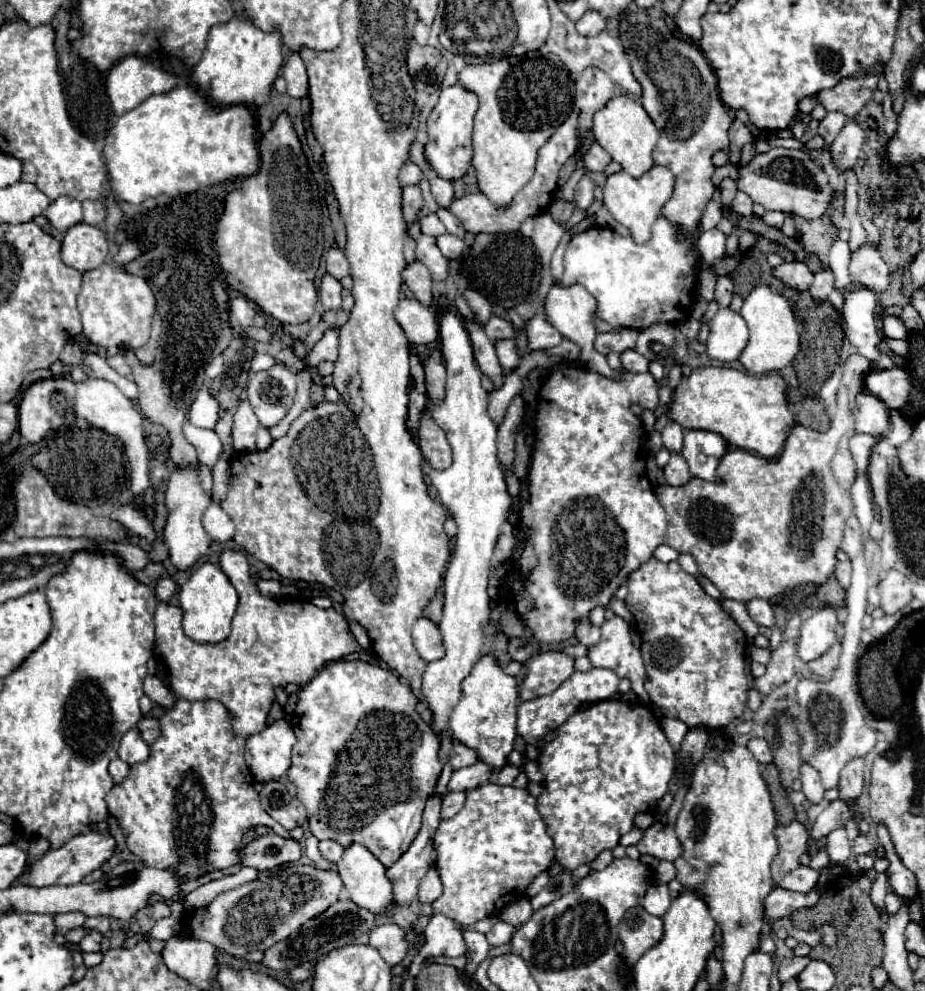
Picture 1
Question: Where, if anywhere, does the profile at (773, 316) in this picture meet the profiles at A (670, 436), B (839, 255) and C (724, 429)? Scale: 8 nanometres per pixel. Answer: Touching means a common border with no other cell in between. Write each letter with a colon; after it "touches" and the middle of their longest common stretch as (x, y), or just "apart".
A: apart
B: apart
C: touches (758, 375)

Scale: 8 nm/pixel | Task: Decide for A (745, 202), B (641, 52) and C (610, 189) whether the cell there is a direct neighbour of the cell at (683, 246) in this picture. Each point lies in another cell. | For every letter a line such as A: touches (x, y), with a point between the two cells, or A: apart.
A: apart
B: touches (675, 229)
C: touches (650, 235)

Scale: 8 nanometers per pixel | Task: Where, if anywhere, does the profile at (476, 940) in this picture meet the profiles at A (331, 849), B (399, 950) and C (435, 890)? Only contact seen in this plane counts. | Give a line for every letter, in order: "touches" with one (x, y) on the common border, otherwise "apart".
A: apart
B: apart
C: apart

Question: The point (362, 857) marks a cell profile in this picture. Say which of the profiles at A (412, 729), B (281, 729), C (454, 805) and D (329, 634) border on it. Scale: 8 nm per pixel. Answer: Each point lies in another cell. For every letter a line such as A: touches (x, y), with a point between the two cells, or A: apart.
A: touches (370, 852)
B: apart
C: apart
D: apart

